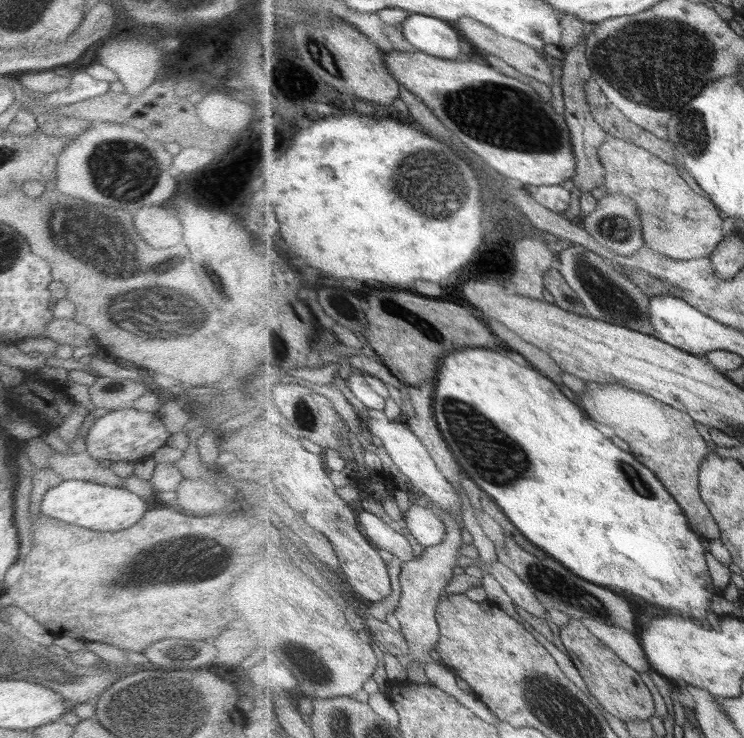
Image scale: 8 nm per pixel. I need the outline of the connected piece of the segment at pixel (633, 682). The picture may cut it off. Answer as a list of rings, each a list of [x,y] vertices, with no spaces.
[[[581,619],[571,620],[560,630],[561,639],[577,669],[597,700],[618,719],[630,721],[641,719],[648,721],[656,714],[656,700],[648,684],[634,668],[631,668],[612,648],[594,635]]]

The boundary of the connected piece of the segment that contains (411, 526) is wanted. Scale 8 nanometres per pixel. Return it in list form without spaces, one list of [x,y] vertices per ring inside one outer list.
[[[412,504],[406,513],[406,525],[410,533],[426,548],[442,544],[448,536],[448,525],[444,519],[428,507]]]

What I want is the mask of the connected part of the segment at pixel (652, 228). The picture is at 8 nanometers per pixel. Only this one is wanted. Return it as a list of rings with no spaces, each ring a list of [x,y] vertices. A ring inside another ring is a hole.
[[[608,133],[600,149],[606,168],[605,189],[609,195],[625,193],[642,209],[646,245],[674,260],[711,258],[726,240],[724,215],[711,199],[700,196],[666,160],[636,143]]]

